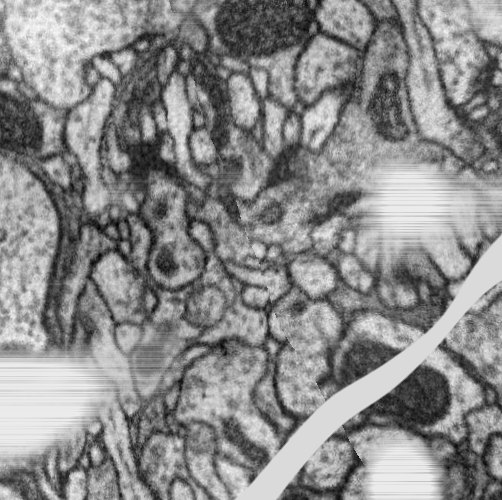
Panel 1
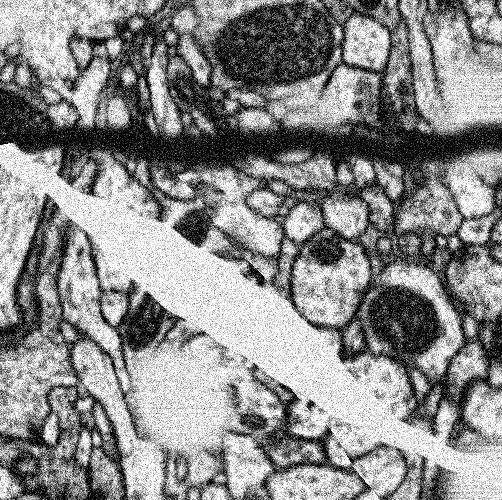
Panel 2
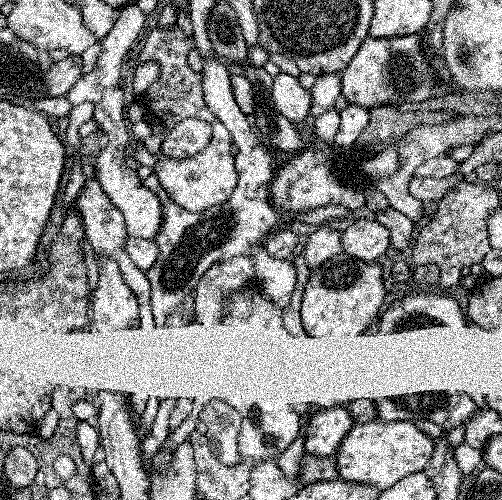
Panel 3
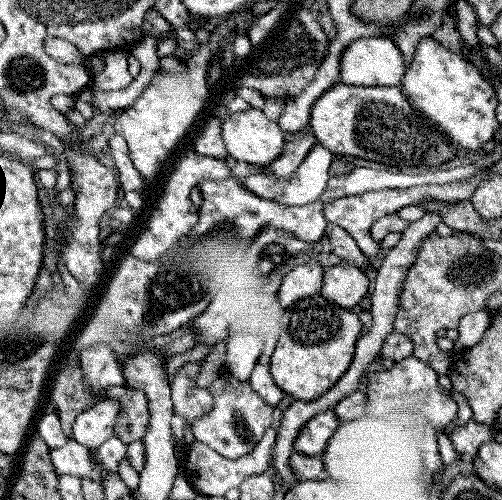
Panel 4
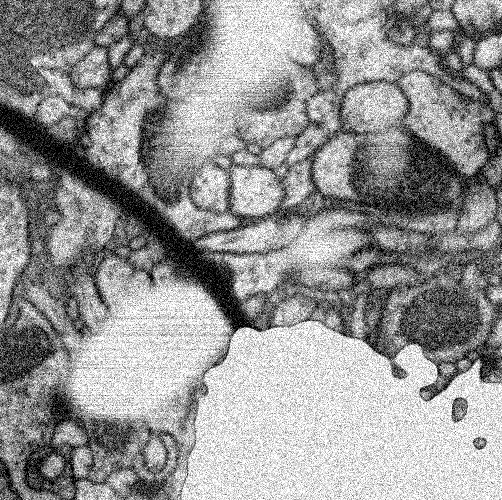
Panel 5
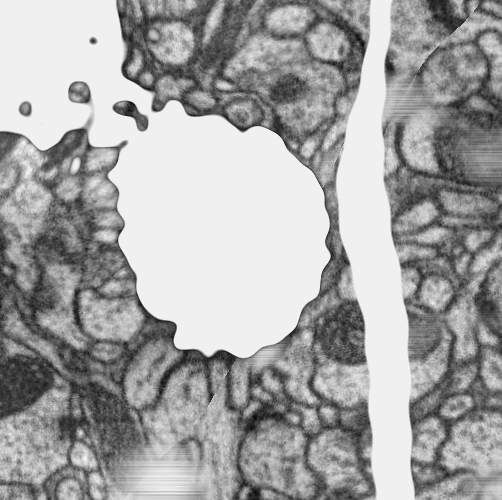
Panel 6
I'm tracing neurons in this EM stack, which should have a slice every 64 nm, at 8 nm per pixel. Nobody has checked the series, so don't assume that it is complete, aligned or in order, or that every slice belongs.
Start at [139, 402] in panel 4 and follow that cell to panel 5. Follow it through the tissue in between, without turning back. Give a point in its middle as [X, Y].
[118, 436]

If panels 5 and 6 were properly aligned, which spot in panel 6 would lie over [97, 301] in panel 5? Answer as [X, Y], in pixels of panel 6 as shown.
[85, 331]

